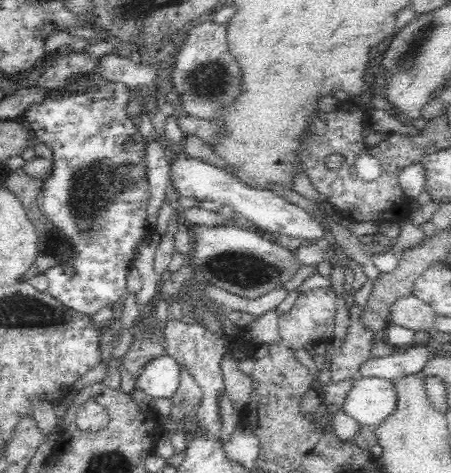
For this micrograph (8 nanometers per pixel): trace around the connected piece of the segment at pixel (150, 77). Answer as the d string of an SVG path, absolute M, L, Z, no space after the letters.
M117 52L101 56L99 60L102 60L102 67L99 68L99 72L102 72L107 80L121 81L130 88L134 88L134 86L146 86L147 88L153 84L159 70L155 65L149 66L145 63L138 63L136 58L122 58Z

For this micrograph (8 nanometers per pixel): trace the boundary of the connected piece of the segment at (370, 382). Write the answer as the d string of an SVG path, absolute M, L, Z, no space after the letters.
M362 377L350 389L343 405L344 413L364 428L376 428L391 418L398 408L398 392L391 380Z

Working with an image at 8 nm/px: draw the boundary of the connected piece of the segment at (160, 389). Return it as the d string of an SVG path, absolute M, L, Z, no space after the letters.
M170 355L151 360L142 376L135 380L135 388L141 388L148 396L175 399L180 386L181 367Z

